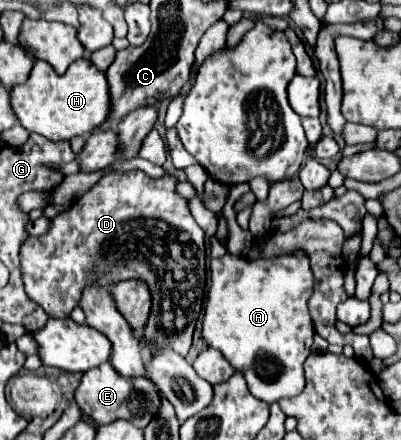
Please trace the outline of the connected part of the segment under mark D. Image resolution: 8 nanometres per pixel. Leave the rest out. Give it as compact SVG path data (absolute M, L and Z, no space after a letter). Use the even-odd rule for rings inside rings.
M140 170L112 172L100 178L82 198L68 210L52 218L46 234L26 238L20 250L22 278L26 294L44 308L50 318L68 318L72 308L78 306L84 286L98 282L110 284L128 278L140 278L150 286L152 312L144 328L146 336L172 346L178 354L186 356L192 344L192 332L202 308L206 286L206 246L204 230L194 222L188 200L176 194L176 180L170 176L150 178Z

